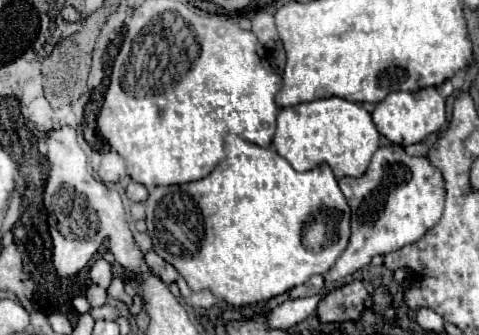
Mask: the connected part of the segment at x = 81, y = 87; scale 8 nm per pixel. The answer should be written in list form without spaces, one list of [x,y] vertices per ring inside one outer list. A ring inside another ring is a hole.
[[[87,18],[85,22],[87,30],[81,30],[65,40],[61,40],[53,54],[49,58],[45,58],[43,62],[43,78],[45,78],[45,96],[49,100],[49,104],[53,108],[61,108],[65,104],[71,104],[75,98],[79,98],[85,90],[87,90],[87,74],[89,74],[89,66],[91,66],[91,54],[93,54],[93,44],[99,32],[97,20],[95,18]]]

